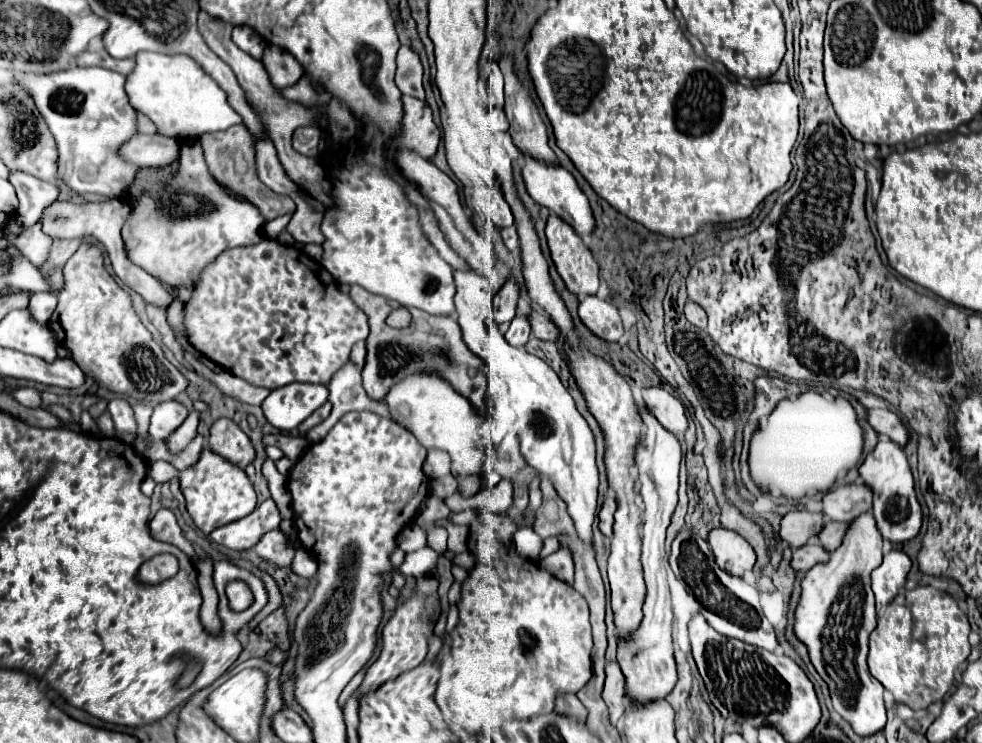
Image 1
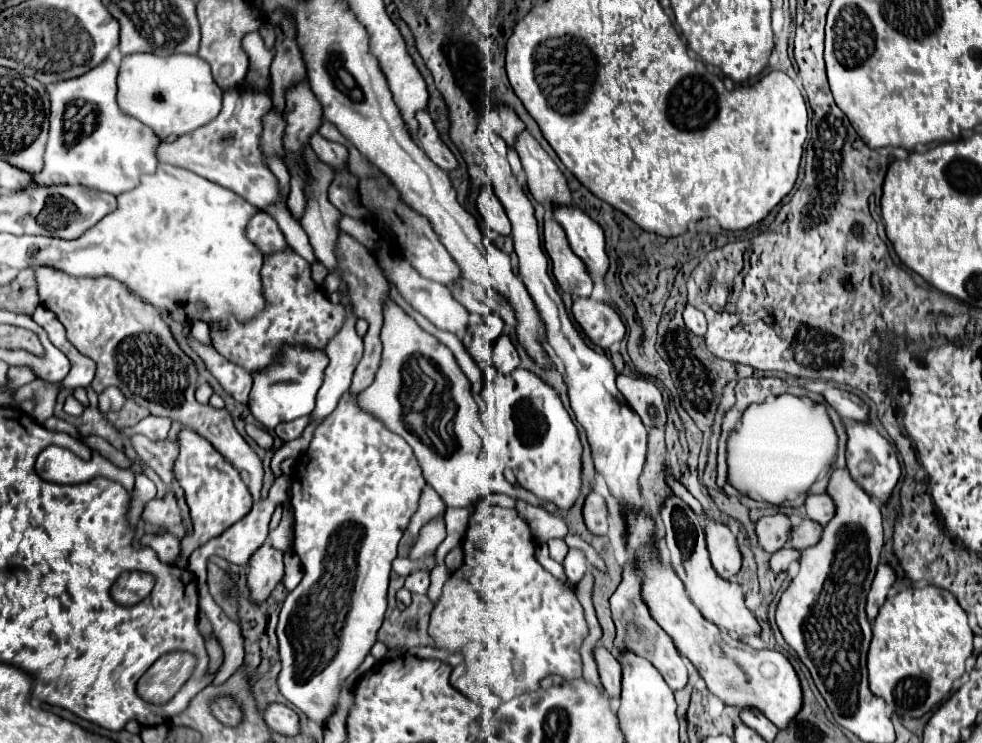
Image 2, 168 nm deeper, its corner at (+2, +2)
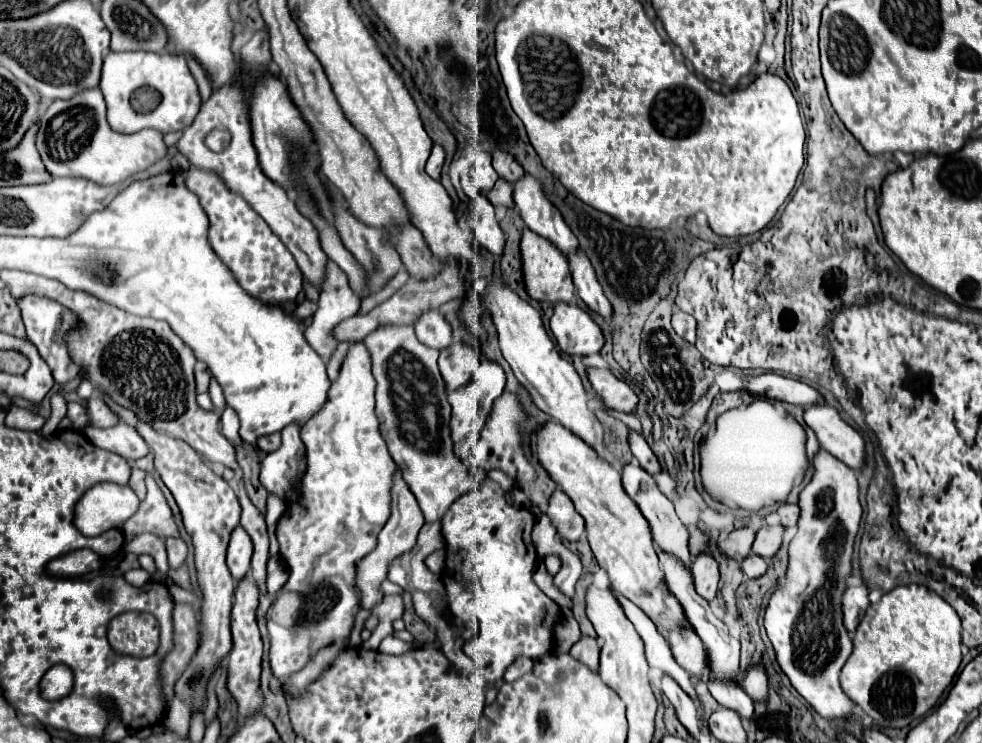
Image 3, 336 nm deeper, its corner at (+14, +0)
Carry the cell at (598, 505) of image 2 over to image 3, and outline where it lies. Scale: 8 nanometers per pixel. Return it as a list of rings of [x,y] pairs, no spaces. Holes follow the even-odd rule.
[[[562,489],[554,491],[546,513],[552,519],[552,523],[556,525],[556,531],[562,539],[578,541],[580,537],[584,537],[584,533],[586,533],[584,519],[580,517],[580,513],[576,513],[572,499]]]

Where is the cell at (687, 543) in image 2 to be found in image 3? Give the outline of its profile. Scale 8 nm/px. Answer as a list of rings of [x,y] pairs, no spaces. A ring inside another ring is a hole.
[[[636,463],[632,465],[626,465],[624,471],[622,471],[622,485],[626,489],[626,493],[634,499],[634,503],[638,505],[638,509],[642,511],[642,515],[646,517],[646,521],[650,523],[650,529],[652,529],[652,539],[656,543],[658,549],[664,549],[664,553],[674,553],[674,557],[678,561],[682,561],[682,565],[690,571],[692,567],[692,561],[690,561],[690,549],[688,549],[688,529],[684,527],[684,523],[678,519],[676,511],[674,511],[674,505],[672,501],[658,489],[656,481]]]

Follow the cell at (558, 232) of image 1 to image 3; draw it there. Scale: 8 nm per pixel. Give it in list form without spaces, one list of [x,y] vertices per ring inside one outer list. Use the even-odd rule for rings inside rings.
[[[524,229],[522,241],[520,241],[520,251],[522,251],[522,261],[524,261],[526,287],[528,287],[528,295],[532,299],[549,301],[552,304],[570,303],[574,299],[574,283],[570,277],[568,261],[560,253],[560,249],[556,249],[556,245],[552,245],[550,241],[544,241],[544,237],[540,237],[538,233]]]

